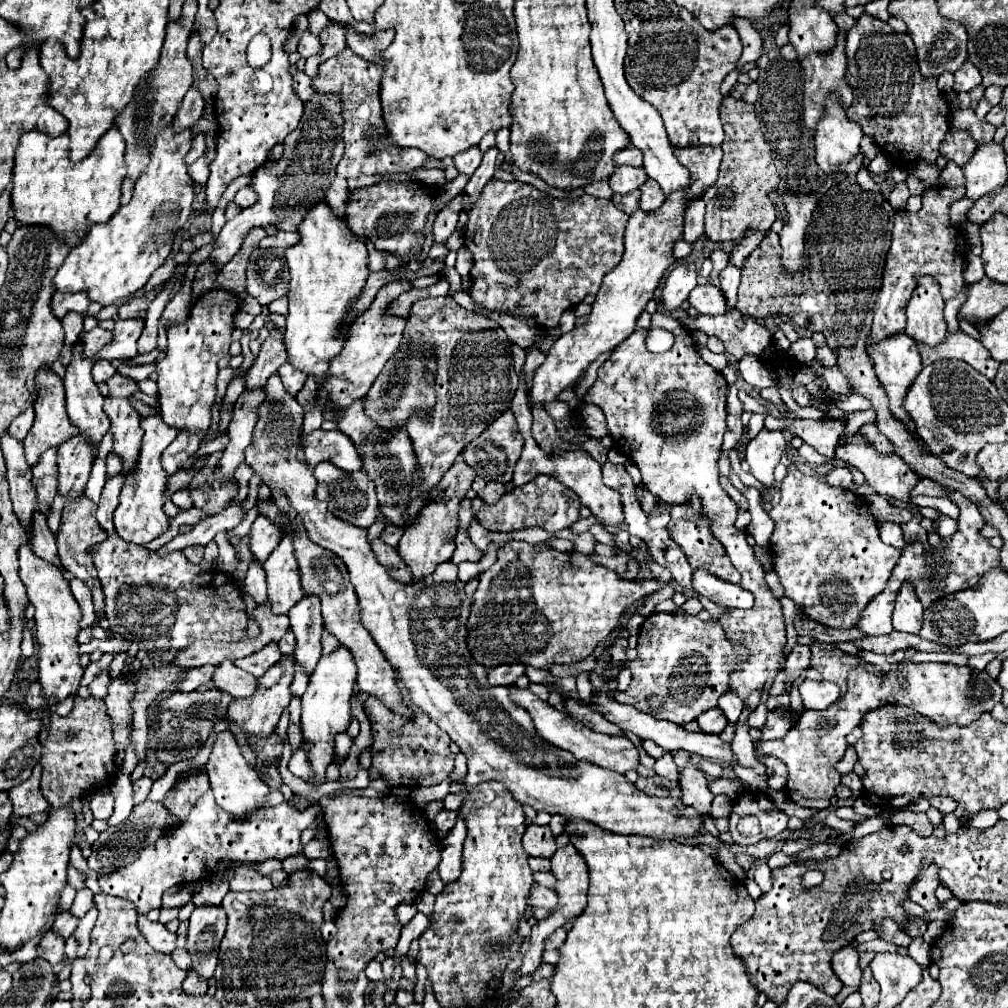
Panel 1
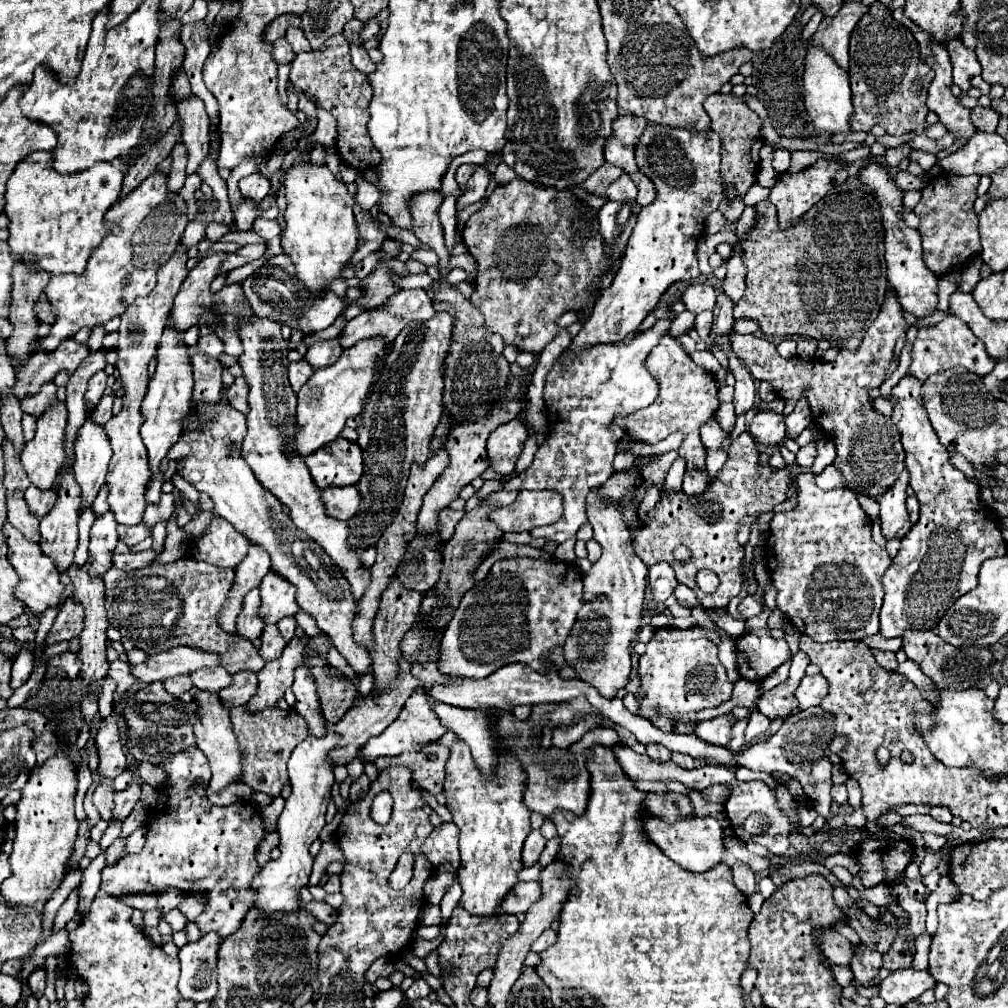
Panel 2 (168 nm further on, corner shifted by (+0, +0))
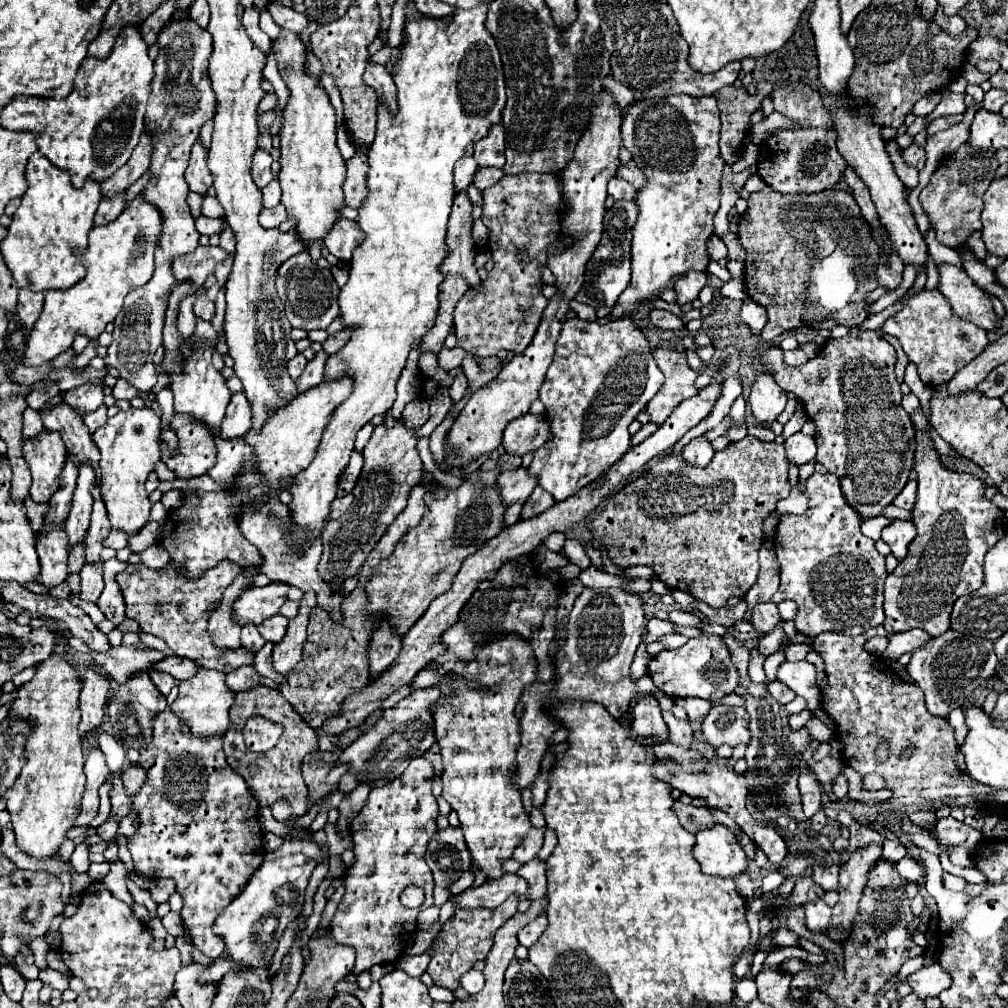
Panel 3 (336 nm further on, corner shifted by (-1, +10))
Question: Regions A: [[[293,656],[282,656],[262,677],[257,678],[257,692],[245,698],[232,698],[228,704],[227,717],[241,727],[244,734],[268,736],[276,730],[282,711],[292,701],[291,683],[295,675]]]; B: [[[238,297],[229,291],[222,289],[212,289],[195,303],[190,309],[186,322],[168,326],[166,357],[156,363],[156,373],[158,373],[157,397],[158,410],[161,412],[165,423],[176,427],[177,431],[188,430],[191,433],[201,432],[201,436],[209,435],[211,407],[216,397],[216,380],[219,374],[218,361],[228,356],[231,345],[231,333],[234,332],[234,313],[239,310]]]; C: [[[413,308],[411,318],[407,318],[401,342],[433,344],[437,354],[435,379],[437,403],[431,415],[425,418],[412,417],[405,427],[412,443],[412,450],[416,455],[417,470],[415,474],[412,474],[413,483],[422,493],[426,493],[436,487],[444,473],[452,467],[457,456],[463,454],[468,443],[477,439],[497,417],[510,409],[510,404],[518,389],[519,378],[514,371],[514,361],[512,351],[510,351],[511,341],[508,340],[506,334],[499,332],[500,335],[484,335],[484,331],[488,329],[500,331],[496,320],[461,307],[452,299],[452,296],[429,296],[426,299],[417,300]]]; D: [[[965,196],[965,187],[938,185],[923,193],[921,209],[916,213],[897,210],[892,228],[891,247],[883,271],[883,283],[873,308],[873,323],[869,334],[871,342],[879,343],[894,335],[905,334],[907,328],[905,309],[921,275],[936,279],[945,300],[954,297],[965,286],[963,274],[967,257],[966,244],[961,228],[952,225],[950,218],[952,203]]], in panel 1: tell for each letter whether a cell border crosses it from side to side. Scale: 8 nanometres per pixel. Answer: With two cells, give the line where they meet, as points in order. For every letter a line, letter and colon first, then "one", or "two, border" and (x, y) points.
A: one
B: one
C: one
D: one

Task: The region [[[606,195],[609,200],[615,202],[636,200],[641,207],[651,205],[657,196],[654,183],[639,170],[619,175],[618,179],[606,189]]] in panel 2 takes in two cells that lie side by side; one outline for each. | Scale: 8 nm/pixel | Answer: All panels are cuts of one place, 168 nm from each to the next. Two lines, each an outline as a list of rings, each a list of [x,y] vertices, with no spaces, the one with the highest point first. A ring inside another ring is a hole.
[[[639,170],[629,174],[632,181],[637,185],[638,195],[635,200],[641,207],[651,205],[657,196],[654,183]]]
[[[623,172],[606,189],[606,195],[609,200],[615,202],[632,202],[638,195],[637,185],[632,181],[630,174]]]

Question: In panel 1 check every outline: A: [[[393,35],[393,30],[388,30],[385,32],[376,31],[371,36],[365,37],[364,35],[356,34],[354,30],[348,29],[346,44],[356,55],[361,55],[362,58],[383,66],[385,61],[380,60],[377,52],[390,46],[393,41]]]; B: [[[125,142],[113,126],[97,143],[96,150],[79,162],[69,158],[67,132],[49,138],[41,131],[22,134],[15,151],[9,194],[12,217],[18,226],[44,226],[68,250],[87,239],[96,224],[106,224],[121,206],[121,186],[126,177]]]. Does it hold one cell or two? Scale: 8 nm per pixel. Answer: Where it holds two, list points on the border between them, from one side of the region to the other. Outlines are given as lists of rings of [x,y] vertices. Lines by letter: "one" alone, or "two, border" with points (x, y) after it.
A: one
B: one

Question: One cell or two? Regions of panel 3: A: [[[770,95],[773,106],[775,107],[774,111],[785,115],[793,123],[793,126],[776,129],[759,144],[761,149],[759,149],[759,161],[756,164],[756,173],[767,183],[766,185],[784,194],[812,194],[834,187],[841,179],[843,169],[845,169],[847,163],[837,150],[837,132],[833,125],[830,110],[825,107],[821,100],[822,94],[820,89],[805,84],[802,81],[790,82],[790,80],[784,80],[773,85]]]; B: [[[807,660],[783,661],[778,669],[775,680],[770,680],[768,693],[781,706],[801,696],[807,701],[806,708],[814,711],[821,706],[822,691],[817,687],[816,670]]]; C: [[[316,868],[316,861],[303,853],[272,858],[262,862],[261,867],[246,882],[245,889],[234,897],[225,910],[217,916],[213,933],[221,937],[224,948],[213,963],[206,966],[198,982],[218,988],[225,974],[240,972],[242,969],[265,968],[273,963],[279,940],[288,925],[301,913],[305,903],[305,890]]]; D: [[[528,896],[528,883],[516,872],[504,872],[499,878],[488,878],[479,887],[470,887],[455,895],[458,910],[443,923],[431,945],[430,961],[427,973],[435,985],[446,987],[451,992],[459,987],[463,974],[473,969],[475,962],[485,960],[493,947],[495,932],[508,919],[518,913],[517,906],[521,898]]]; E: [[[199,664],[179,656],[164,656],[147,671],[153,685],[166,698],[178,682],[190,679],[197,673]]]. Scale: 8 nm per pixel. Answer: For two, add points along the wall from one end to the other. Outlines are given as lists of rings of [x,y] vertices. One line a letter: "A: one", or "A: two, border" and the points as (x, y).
A: one
B: two, border (775, 680), (786, 684), (797, 695)
C: one
D: two, border (520, 898), (517, 895), (510, 895), (490, 909), (479, 907), (473, 910), (458, 910)
E: two, border (147, 672), (152, 670), (166, 672), (177, 682)

